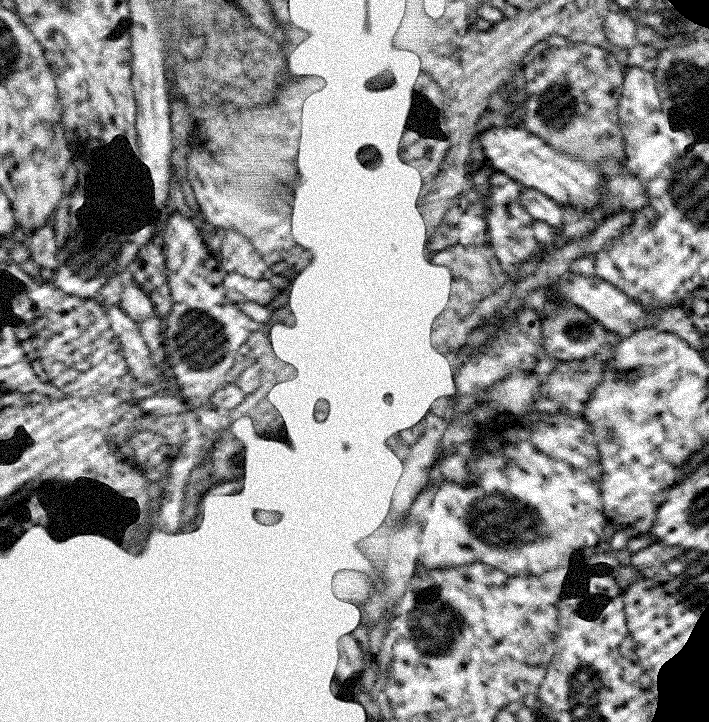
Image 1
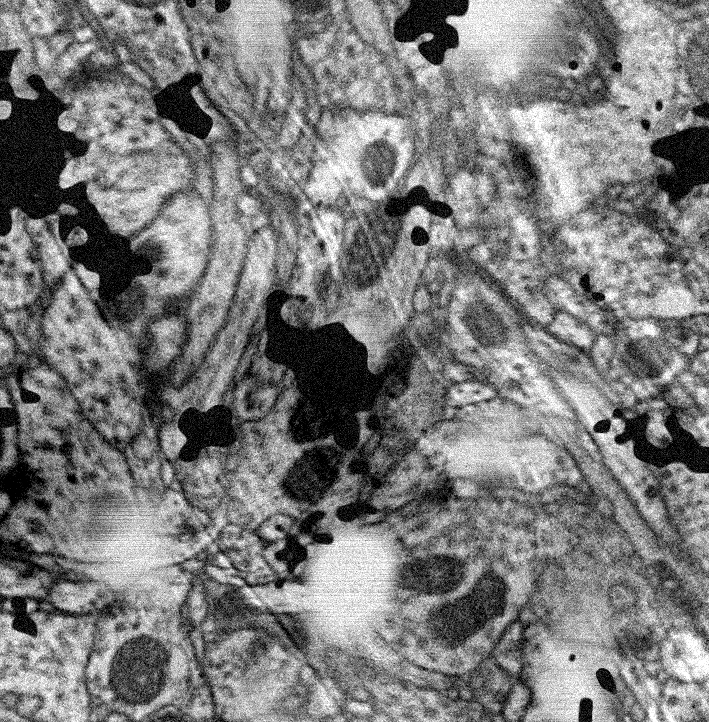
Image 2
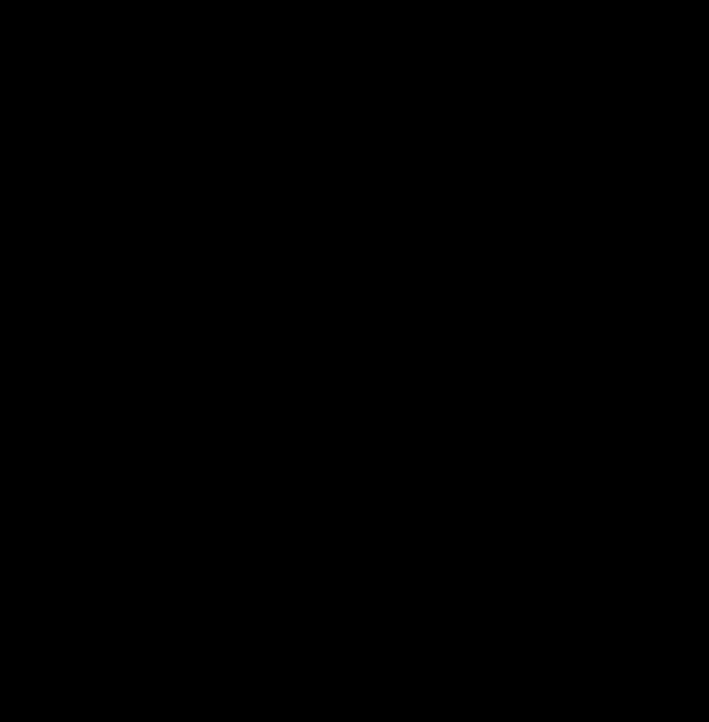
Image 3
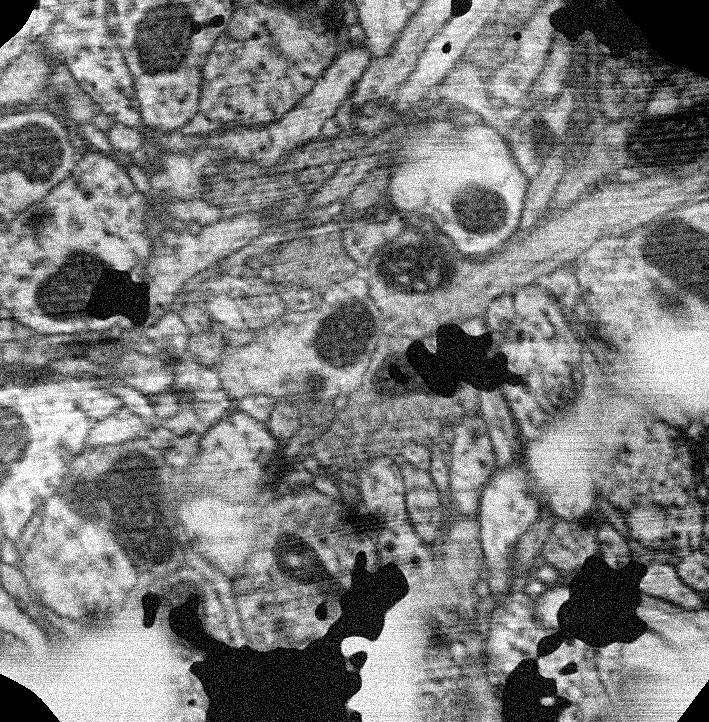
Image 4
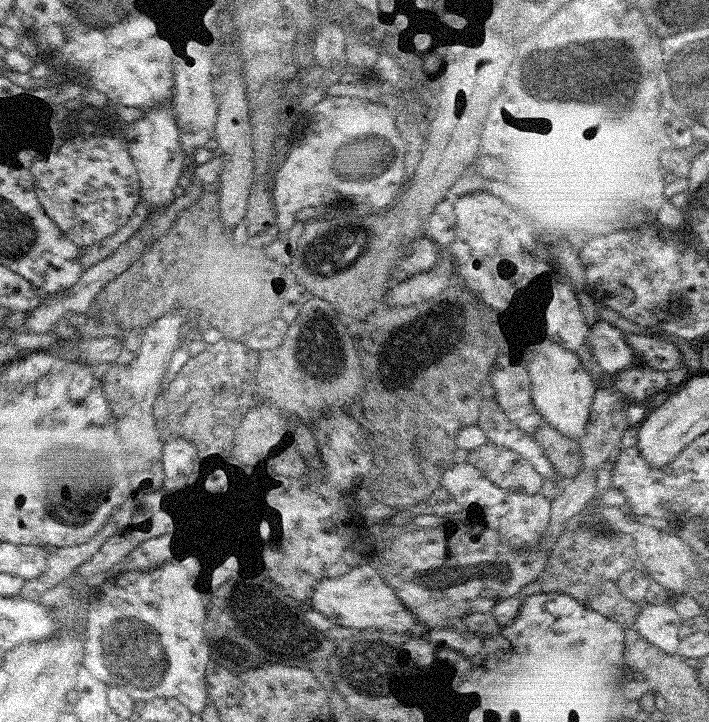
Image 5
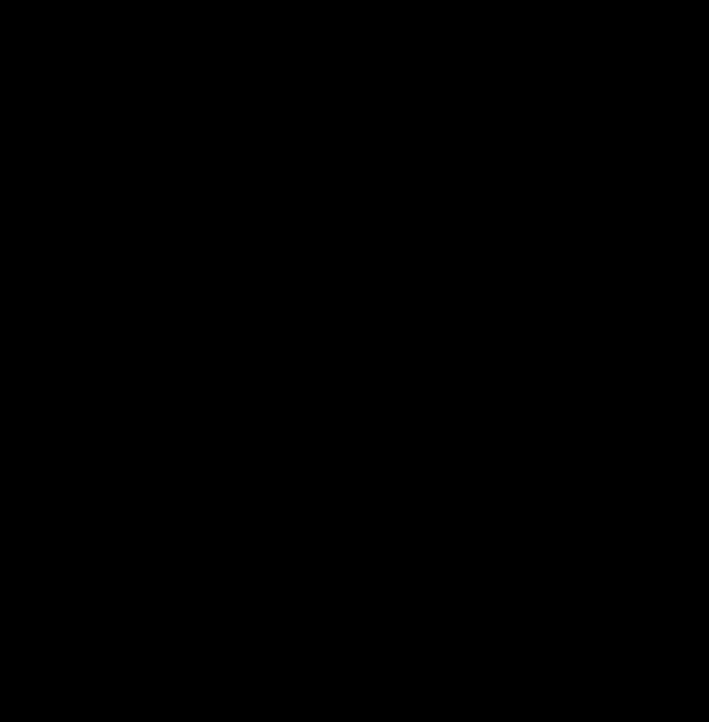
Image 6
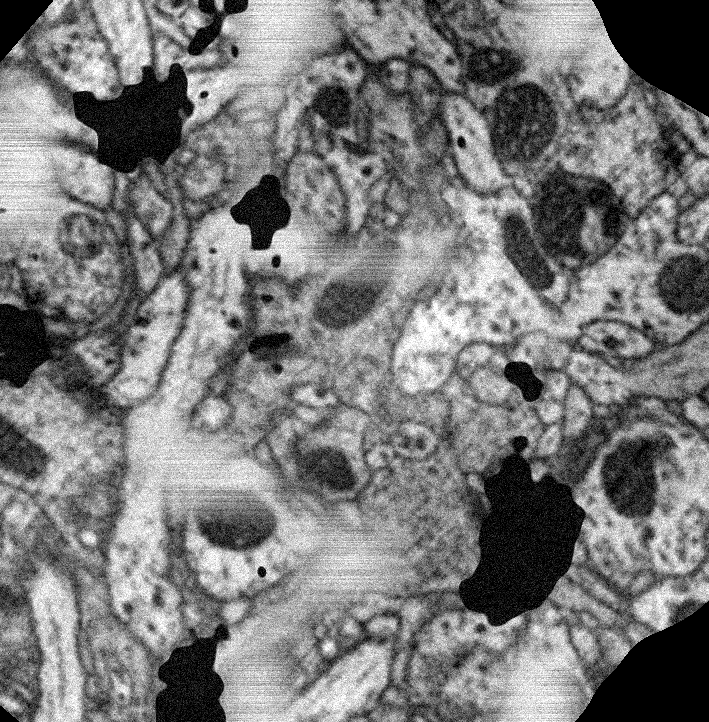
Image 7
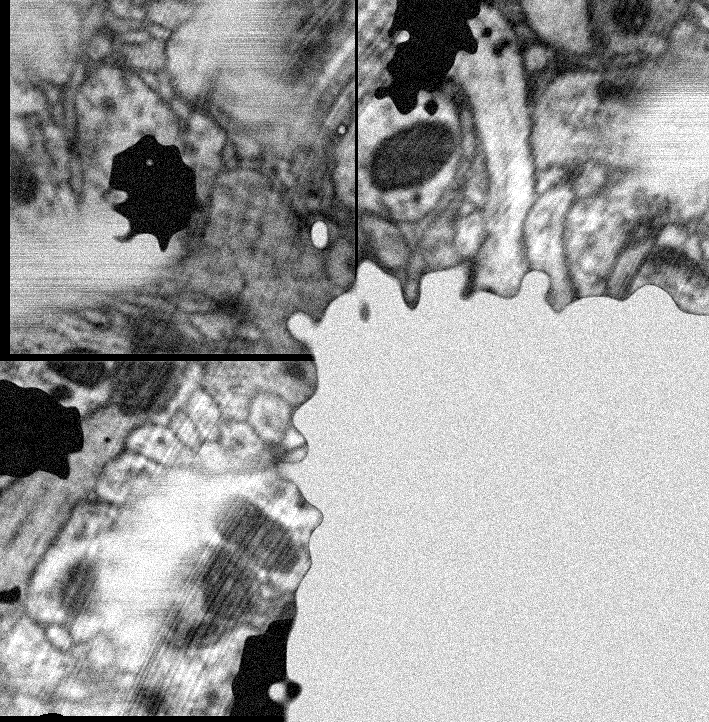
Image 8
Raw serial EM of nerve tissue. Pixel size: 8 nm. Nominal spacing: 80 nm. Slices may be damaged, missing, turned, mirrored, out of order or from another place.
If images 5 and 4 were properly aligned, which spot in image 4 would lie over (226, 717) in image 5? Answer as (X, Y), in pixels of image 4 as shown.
(33, 558)

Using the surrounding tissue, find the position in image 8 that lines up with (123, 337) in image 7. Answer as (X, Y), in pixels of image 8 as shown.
(581, 267)

